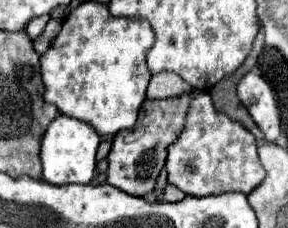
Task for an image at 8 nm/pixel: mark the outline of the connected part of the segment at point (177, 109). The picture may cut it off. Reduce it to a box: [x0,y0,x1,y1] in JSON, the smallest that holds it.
[107,92,191,196]

